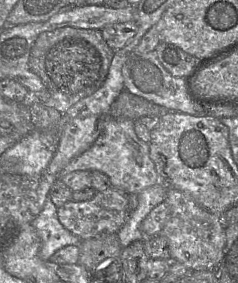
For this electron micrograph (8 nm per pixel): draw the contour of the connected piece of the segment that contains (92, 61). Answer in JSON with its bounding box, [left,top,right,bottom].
[28,26,114,114]

